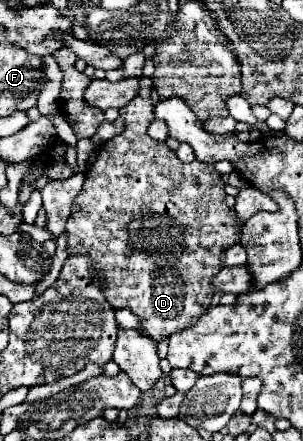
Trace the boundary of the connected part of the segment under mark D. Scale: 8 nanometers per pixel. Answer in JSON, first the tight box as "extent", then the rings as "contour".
{"extent":[66,77,240,341],"contour":[[[142,77],[142,93],[138,93],[130,105],[120,109],[126,129],[118,137],[100,145],[96,161],[86,171],[84,185],[72,203],[66,235],[68,255],[88,255],[92,263],[98,265],[94,279],[102,287],[102,293],[112,308],[128,307],[142,319],[142,333],[158,341],[178,329],[196,325],[198,317],[210,307],[214,295],[210,289],[210,277],[222,267],[222,251],[238,243],[240,223],[234,209],[224,201],[224,183],[214,165],[200,161],[184,165],[164,141],[154,141],[146,133],[154,119],[150,93],[152,81]]]}

